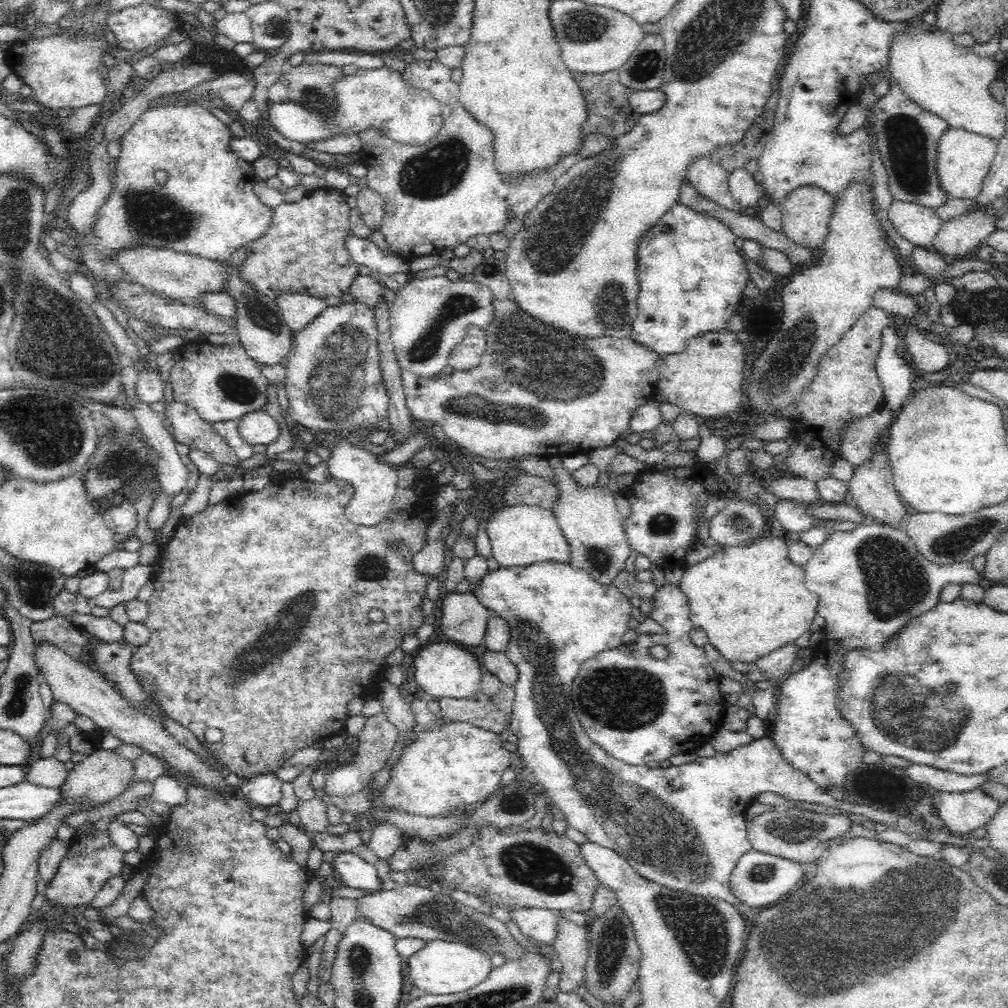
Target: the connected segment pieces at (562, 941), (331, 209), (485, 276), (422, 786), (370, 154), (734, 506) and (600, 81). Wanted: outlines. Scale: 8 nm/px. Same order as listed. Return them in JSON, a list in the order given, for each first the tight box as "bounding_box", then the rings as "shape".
[{"bounding_box":[552,917,589,994],"shape":[[[564,917],[558,920],[558,938],[552,944],[562,964],[559,993],[576,994],[584,980],[589,945],[587,926],[583,927]]]},{"bounding_box":[238,187,359,299],"shape":[[[324,187],[309,190],[296,203],[282,203],[274,208],[274,217],[268,232],[247,246],[246,259],[238,266],[239,279],[261,296],[273,298],[283,292],[308,294],[325,299],[327,296],[341,297],[349,290],[352,280],[359,275],[358,265],[349,259],[344,248],[344,237],[350,233],[350,206],[343,189]]]},{"bounding_box":[473,257,512,298],"shape":[[[483,257],[482,262],[473,270],[473,280],[489,288],[496,298],[512,297],[512,287],[505,272],[505,261]]]},{"bounding_box":[375,698,511,817],"shape":[[[422,698],[411,699],[411,711],[416,717],[416,732],[412,732],[412,742],[402,748],[402,755],[390,772],[390,780],[377,794],[375,805],[402,810],[408,814],[426,817],[446,816],[464,810],[466,806],[478,806],[498,788],[500,778],[510,766],[511,752],[504,747],[504,735],[493,730],[466,724],[465,722],[438,723],[438,718],[428,710]]]},{"bounding_box":[359,59,579,261],"shape":[[[436,59],[433,60],[416,60],[406,66],[404,70],[404,79],[407,83],[414,84],[418,88],[428,90],[431,93],[431,96],[437,100],[441,107],[442,114],[442,124],[440,125],[440,130],[437,131],[436,136],[430,139],[420,146],[404,145],[399,143],[394,143],[392,140],[385,138],[380,135],[376,130],[366,130],[364,133],[359,135],[360,143],[362,143],[362,148],[360,148],[359,156],[362,162],[368,168],[367,172],[367,186],[376,191],[384,200],[385,203],[385,216],[382,224],[382,234],[386,237],[386,241],[394,247],[398,256],[402,256],[405,260],[412,261],[414,258],[420,256],[426,256],[429,254],[440,253],[442,250],[451,248],[454,249],[455,246],[467,242],[469,238],[476,236],[477,234],[494,234],[495,232],[500,232],[506,223],[508,222],[508,217],[523,217],[530,213],[530,210],[533,210],[537,203],[540,202],[541,198],[544,198],[545,194],[548,194],[555,183],[555,173],[563,172],[568,167],[571,167],[579,158],[574,153],[562,154],[557,158],[554,166],[554,172],[549,172],[544,168],[532,169],[531,171],[524,171],[523,173],[518,173],[516,176],[509,181],[507,178],[504,178],[504,174],[500,173],[496,169],[495,165],[495,135],[494,132],[484,123],[477,121],[474,116],[460,103],[459,100],[459,84],[456,84],[451,78],[452,70],[448,69],[446,66],[443,66],[441,62],[438,62]]]},{"bounding_box":[708,489,768,547],"shape":[[[727,489],[725,508],[712,516],[712,520],[708,522],[708,534],[716,542],[716,545],[720,544],[722,547],[742,546],[748,540],[754,541],[768,534],[768,524],[756,506],[742,500],[734,490]]]},{"bounding_box":[571,70,638,139],"shape":[[[618,70],[605,72],[604,74],[587,74],[571,71],[572,77],[579,85],[583,95],[588,117],[581,124],[582,132],[599,133],[608,139],[618,138],[632,130],[638,115],[634,114],[628,98],[634,92],[632,88],[623,86],[618,79]]]}]

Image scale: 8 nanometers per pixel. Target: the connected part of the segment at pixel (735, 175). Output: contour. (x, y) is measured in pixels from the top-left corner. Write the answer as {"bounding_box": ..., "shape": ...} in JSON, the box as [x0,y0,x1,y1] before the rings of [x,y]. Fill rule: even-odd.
{"bounding_box":[728,168,763,211],"shape":[[[736,168],[730,172],[728,186],[734,201],[744,211],[754,210],[763,204],[761,185],[754,181],[746,168]]]}

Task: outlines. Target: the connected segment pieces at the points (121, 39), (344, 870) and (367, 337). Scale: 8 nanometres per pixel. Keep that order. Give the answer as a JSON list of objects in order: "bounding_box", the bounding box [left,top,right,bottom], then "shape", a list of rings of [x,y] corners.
[{"bounding_box":[106,4,178,52],"shape":[[[145,4],[106,16],[106,26],[114,45],[130,52],[152,46],[178,28],[174,13]]]},{"bounding_box":[331,852,384,892],"shape":[[[353,852],[339,853],[331,864],[342,877],[346,888],[354,888],[362,892],[378,892],[384,886],[376,867]]]},{"bounding_box":[286,301,387,434],"shape":[[[360,301],[343,302],[338,306],[327,306],[304,330],[300,330],[294,333],[293,338],[293,351],[289,355],[289,362],[286,368],[286,396],[288,401],[289,415],[296,420],[297,423],[302,424],[306,428],[309,428],[314,433],[323,434],[325,432],[334,432],[336,434],[350,430],[352,427],[358,425],[367,425],[368,423],[374,423],[374,425],[382,425],[386,421],[387,416],[387,394],[381,383],[381,372],[379,365],[380,352],[378,351],[378,331],[375,324],[374,314],[372,313],[372,307],[366,305]]]}]

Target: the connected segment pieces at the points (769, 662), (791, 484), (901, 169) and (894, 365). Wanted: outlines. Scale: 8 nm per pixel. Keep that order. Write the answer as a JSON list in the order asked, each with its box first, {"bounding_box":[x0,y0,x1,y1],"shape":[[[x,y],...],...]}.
[{"bounding_box":[755,643,800,685],"shape":[[[788,643],[755,660],[755,665],[764,672],[765,685],[774,685],[782,680],[785,674],[788,674],[790,666],[798,658],[798,650],[800,648],[796,644]]]},{"bounding_box":[761,477,823,505],"shape":[[[777,477],[774,480],[761,480],[764,490],[778,499],[809,505],[811,502],[823,502],[815,482],[794,477]]]},{"bounding_box":[866,81,950,211],"shape":[[[895,81],[891,83],[888,95],[866,108],[867,113],[874,120],[879,156],[888,173],[888,188],[893,201],[913,203],[934,211],[944,206],[950,195],[940,183],[936,158],[940,140],[949,130],[949,124],[908,99]]]},{"bounding_box":[876,326,914,412],"shape":[[[888,326],[882,330],[883,345],[878,360],[876,360],[876,372],[880,375],[880,381],[884,385],[884,404],[887,409],[897,412],[910,399],[910,383],[914,379],[908,362],[904,360],[905,354],[898,354],[897,349],[902,341],[895,333],[895,329]]]}]

